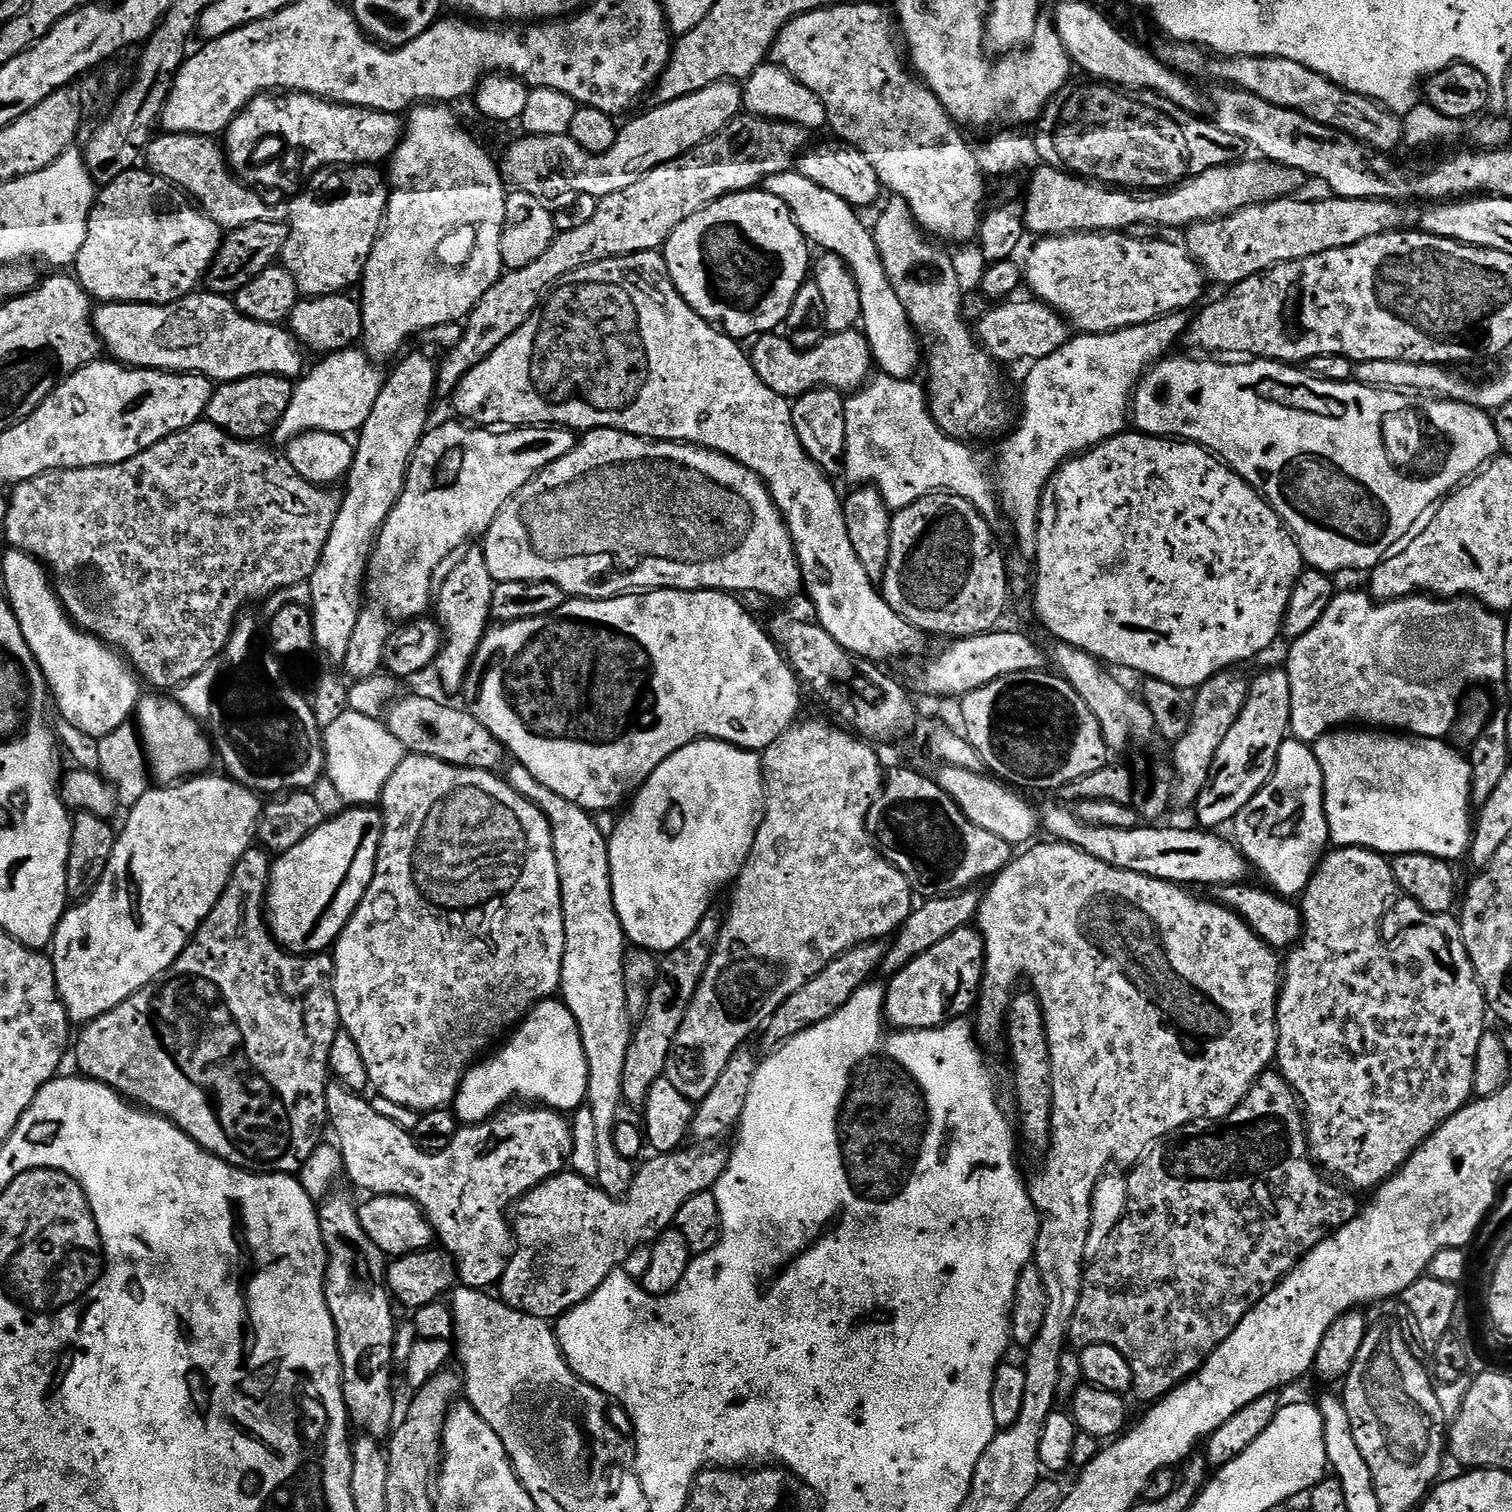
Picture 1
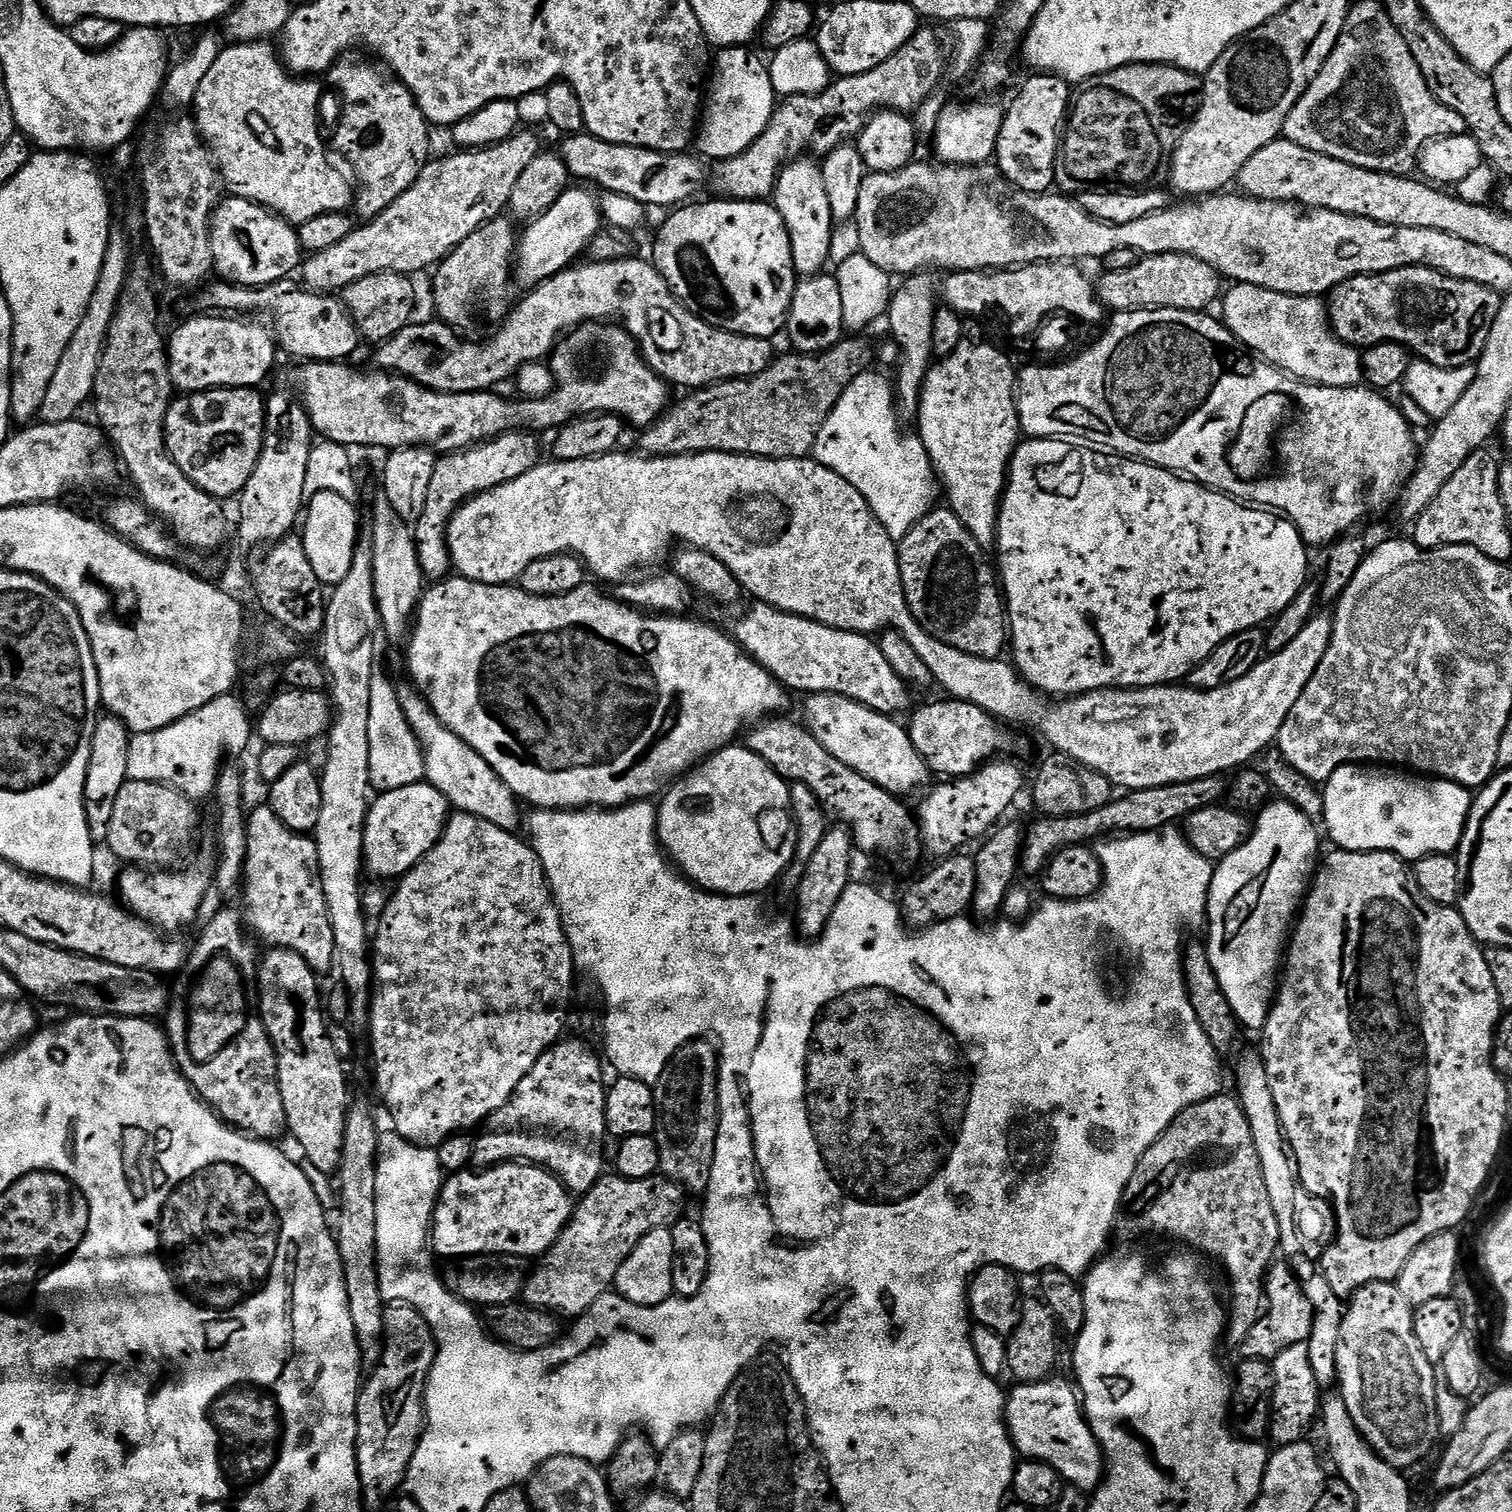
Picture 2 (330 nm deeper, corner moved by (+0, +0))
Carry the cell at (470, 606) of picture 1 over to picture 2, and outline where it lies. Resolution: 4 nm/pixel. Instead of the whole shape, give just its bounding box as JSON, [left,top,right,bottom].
[414,430,542,582]

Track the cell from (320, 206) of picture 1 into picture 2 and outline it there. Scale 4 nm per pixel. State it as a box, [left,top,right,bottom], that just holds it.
[326,54,430,221]

